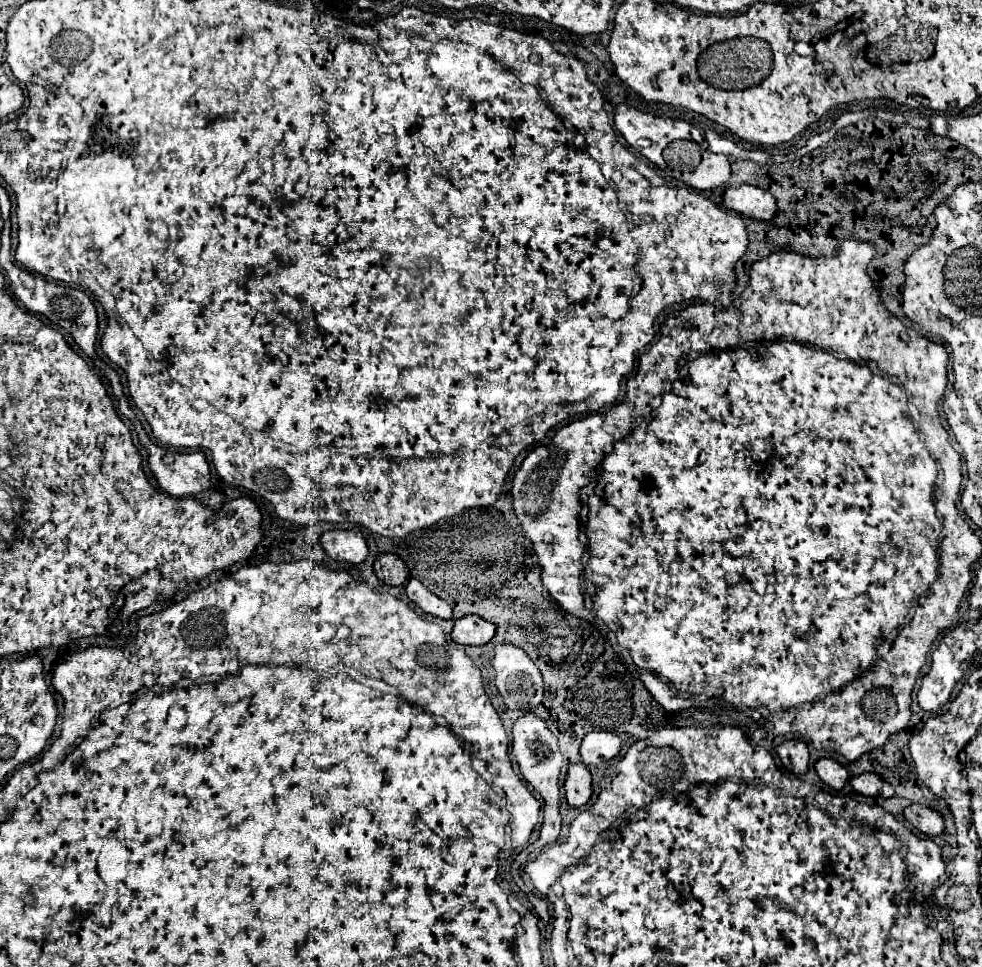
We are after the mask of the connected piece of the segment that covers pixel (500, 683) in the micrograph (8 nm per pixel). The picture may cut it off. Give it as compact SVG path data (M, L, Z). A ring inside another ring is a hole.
M497 644L493 656L495 686L509 710L531 710L541 704L543 678L531 658L513 644Z

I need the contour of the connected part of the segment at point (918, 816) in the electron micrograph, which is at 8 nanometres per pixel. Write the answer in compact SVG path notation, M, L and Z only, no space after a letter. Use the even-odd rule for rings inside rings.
M911 804L903 810L903 816L907 822L911 822L913 828L917 828L919 832L927 834L927 836L937 836L943 832L943 818L939 812L927 808L927 806L919 806L919 804Z

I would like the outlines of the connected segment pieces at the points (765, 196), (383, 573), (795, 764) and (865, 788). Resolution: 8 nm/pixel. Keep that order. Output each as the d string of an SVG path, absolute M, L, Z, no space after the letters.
M747 184L737 188L727 188L723 194L723 204L727 210L763 222L769 222L777 212L775 198L767 190L761 190L757 186L747 186Z
M379 554L373 568L375 576L387 586L405 586L409 582L409 568L395 554Z
M787 740L781 746L777 746L777 754L785 766L787 772L795 776L803 776L809 768L809 750L807 744L801 740Z
M861 774L851 778L851 786L857 794L863 796L873 796L873 798L891 798L895 796L895 790L891 784L887 784L881 776L877 774Z

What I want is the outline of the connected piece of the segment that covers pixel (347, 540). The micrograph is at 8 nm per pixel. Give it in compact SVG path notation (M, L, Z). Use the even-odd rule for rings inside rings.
M357 528L351 530L329 530L321 536L323 550L337 562L361 564L369 556L367 542Z

